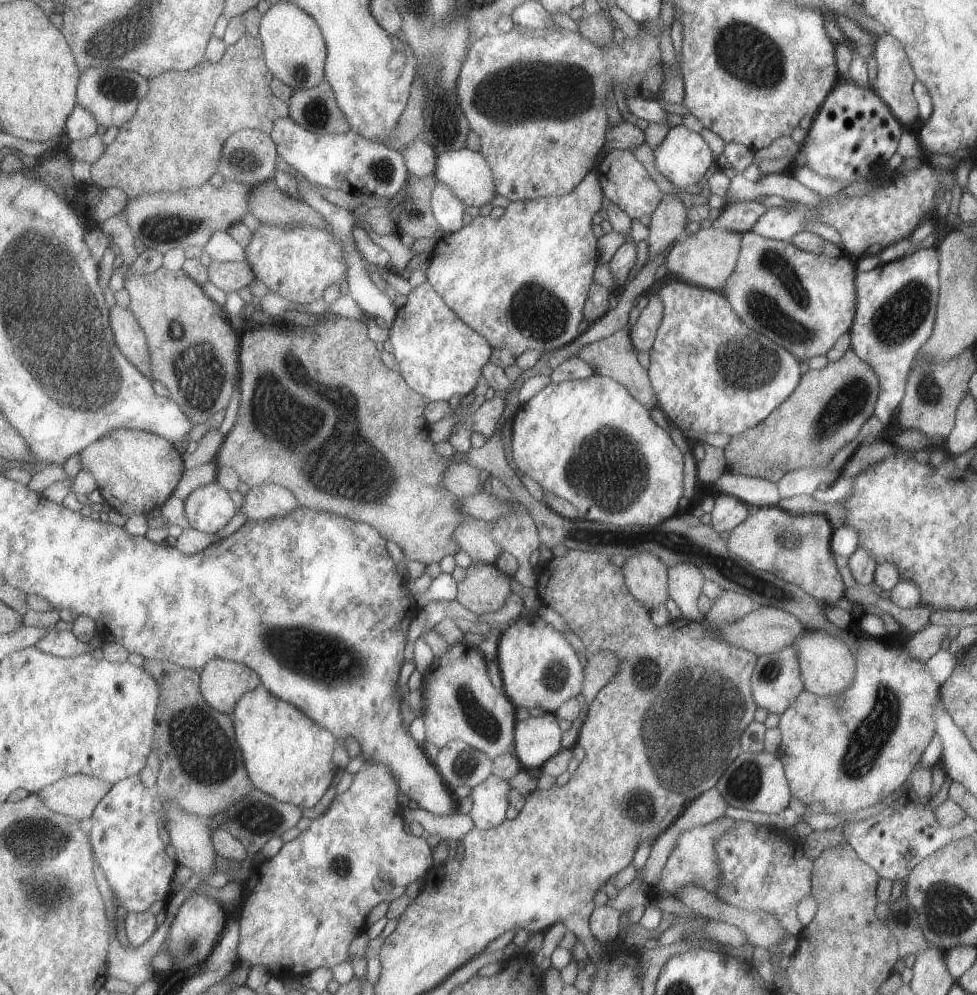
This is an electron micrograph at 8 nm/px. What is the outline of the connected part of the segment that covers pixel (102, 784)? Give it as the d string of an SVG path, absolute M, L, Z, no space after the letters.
M79 774L68 776L40 792L44 802L57 813L74 818L93 818L100 803L112 792L114 784L102 778Z

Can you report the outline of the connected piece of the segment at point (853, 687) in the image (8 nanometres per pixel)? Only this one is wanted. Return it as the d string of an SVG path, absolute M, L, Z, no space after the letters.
M864 634L863 638L858 637L858 650L854 655L856 660L855 682L850 684L848 690L844 690L840 694L832 694L828 696L818 696L812 694L808 690L802 691L798 698L788 707L779 717L779 726L782 738L781 745L777 752L777 757L783 762L786 778L792 793L792 796L798 798L808 810L823 812L826 814L836 814L840 812L853 812L874 806L880 803L886 796L893 793L896 789L908 780L908 776L912 774L912 770L924 750L930 744L934 735L936 735L936 724L934 724L934 706L936 702L940 702L940 685L932 678L928 666L922 660L916 660L910 656L910 652L906 648L896 648L896 646L886 646L880 638L874 638L870 634Z

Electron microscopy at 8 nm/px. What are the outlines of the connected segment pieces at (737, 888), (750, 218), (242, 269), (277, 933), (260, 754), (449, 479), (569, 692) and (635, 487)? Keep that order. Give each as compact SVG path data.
M736 820L732 830L716 838L714 852L720 862L720 886L715 895L740 910L774 914L788 934L799 937L804 928L798 920L798 905L804 896L810 896L814 868L814 860L804 852L803 839L788 836L786 829L776 826Z
M756 199L752 201L739 201L736 204L730 202L721 210L718 218L713 220L712 227L718 229L728 229L732 232L745 233L752 231L758 218L766 212L764 204L760 204Z
M214 260L210 266L210 274L211 282L227 294L250 286L257 277L252 270L252 264L247 260L244 262Z
M369 763L357 775L354 776L352 786L343 794L335 797L332 804L323 815L312 820L311 827L295 838L293 841L287 842L281 851L273 858L266 861L259 869L252 870L251 878L246 885L245 900L238 915L242 923L242 932L240 946L238 946L238 954L240 954L240 966L244 968L253 968L262 964L266 966L272 975L282 977L283 979L292 976L306 976L315 973L320 968L334 968L343 962L349 962L352 956L352 944L363 932L366 932L366 921L368 914L378 906L378 904L386 901L393 901L400 896L404 896L410 888L410 884L423 881L437 866L434 860L434 849L429 839L418 837L408 832L406 828L407 818L404 814L404 806L398 800L402 792L399 778L392 772L390 766L386 764Z
M264 684L240 700L235 714L235 724L249 774L256 789L263 790L282 802L297 804L303 809L314 808L320 804L320 800L332 788L340 773L335 761L339 738L334 732L310 718L300 707L276 696Z
M460 462L452 465L444 474L444 486L448 486L450 492L456 496L468 498L485 491L484 484L480 479L482 468L470 464L470 462Z
M540 616L521 618L514 626L503 631L498 661L506 692L517 707L537 707L558 714L568 701L583 692L586 676L579 651L565 633Z
M598 373L592 374L590 378L582 380L571 380L562 383L551 382L527 403L520 405L519 410L514 415L514 419L513 458L515 459L515 464L520 466L528 476L536 478L551 495L562 496L562 498L570 500L580 510L582 519L586 521L600 521L602 523L613 524L617 527L632 525L656 526L667 518L670 518L670 516L681 512L678 507L678 501L683 497L684 454L680 452L680 448L676 446L669 432L662 430L660 425L657 425L652 420L650 411L646 410L643 403L639 399L636 399L623 383L616 382L615 379Z

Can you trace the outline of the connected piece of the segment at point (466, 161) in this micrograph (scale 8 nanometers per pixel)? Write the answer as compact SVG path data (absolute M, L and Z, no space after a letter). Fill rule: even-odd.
M470 147L440 155L437 178L470 206L492 204L499 194L496 172L483 152Z

